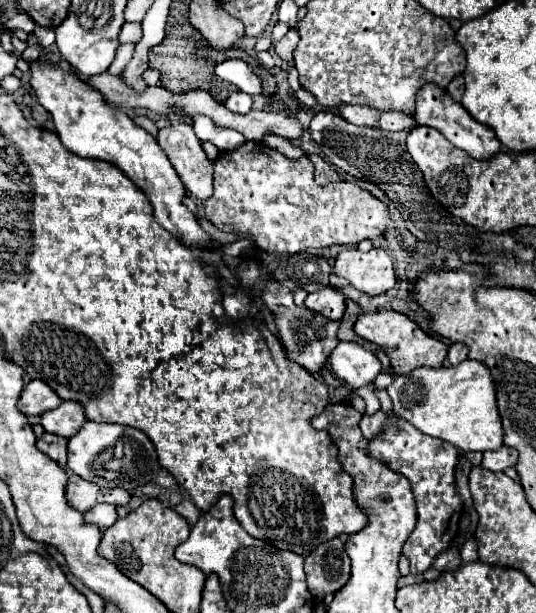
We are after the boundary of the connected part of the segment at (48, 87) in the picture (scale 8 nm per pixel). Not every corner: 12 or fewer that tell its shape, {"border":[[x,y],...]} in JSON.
{"border":[[62,66],[30,90],[76,156],[106,160],[188,246],[208,234],[154,136]]}

